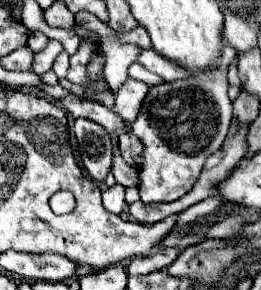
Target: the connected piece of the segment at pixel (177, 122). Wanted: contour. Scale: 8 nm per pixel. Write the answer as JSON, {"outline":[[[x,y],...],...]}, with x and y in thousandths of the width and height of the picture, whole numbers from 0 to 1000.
{"outline":[[[862,162],[824,238],[571,307],[525,417],[494,431],[556,500],[556,562],[533,590],[548,700],[648,700],[724,666],[793,541],[854,500],[893,410],[885,348],[870,334],[870,238],[900,183],[893,162]]]}

